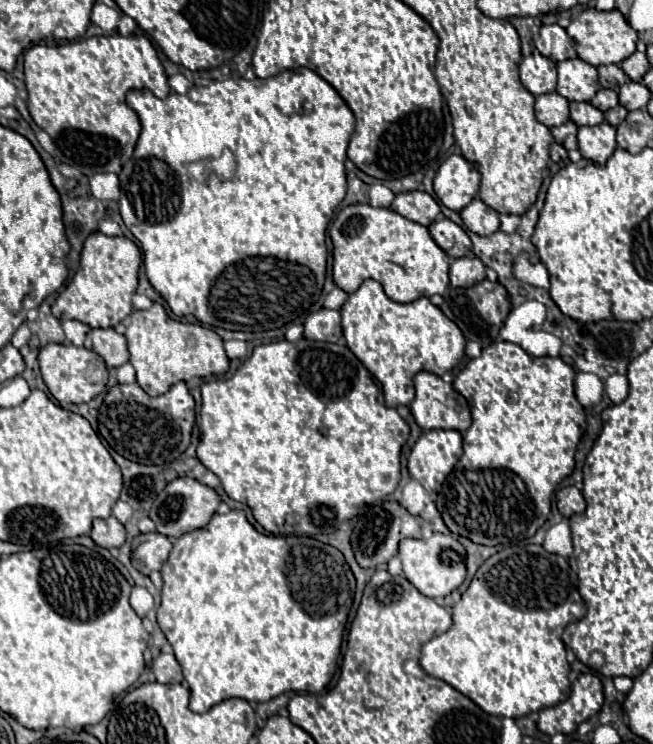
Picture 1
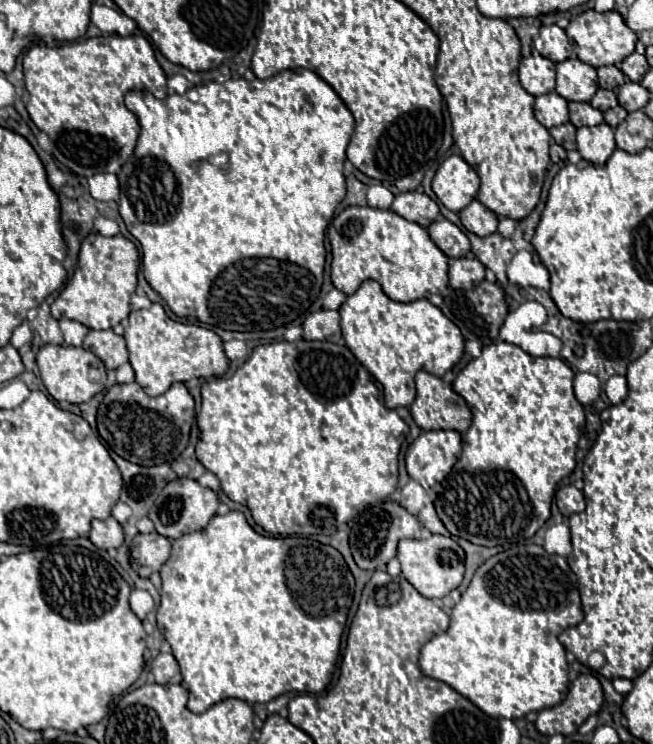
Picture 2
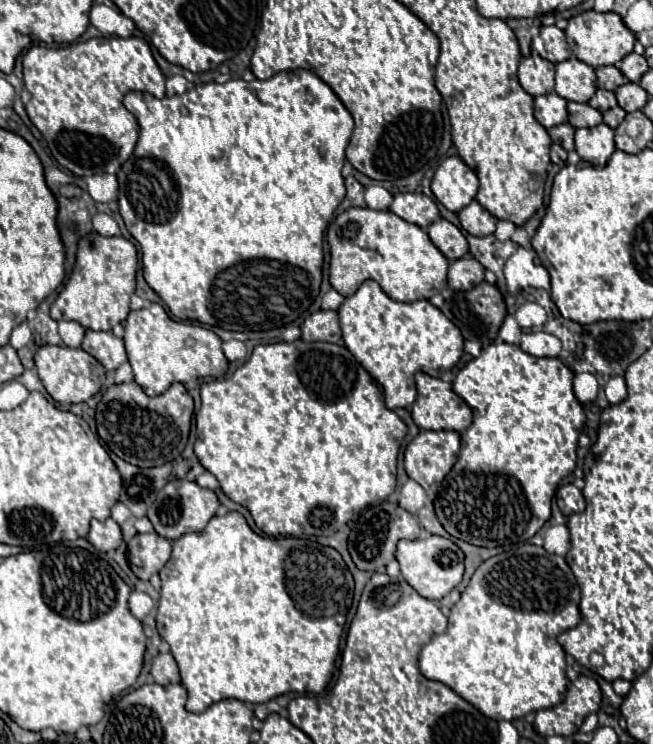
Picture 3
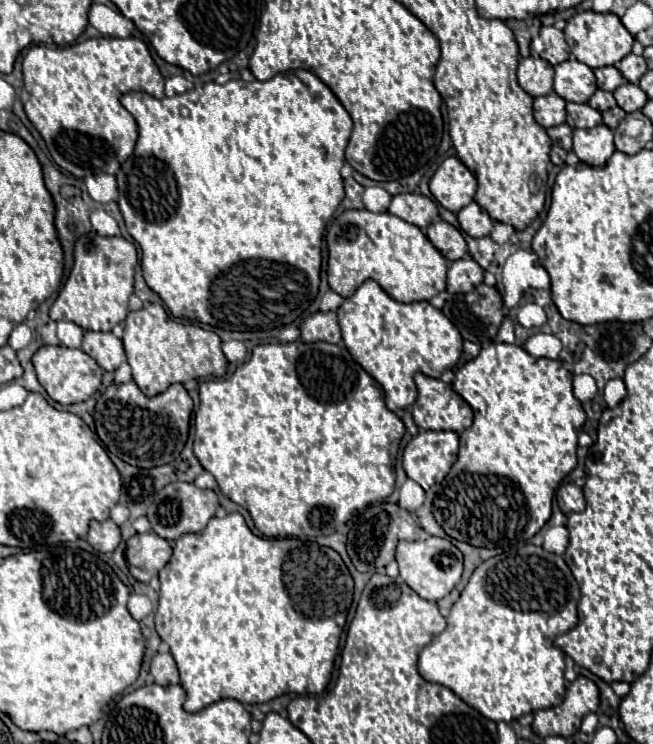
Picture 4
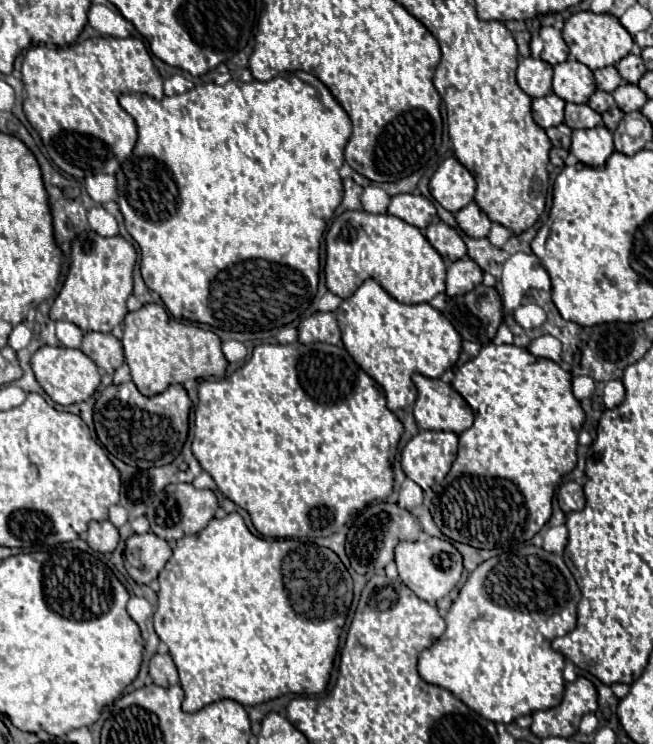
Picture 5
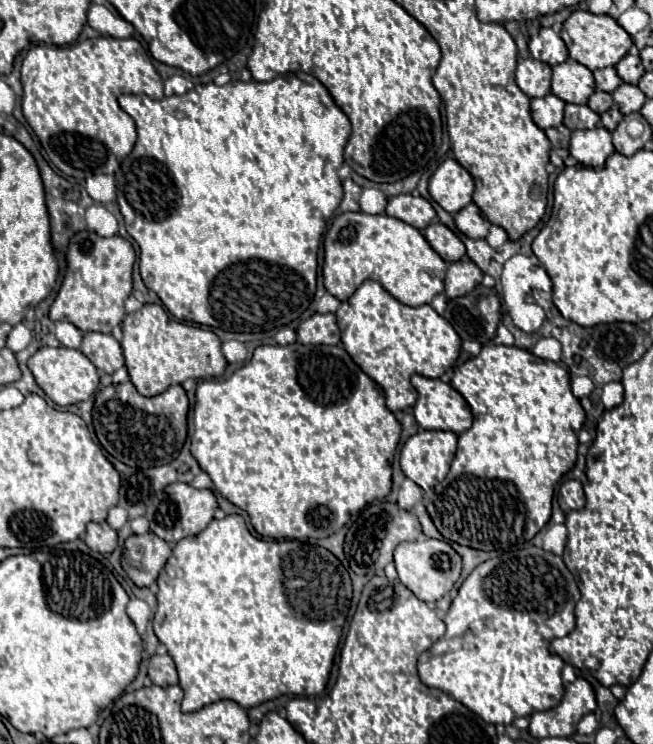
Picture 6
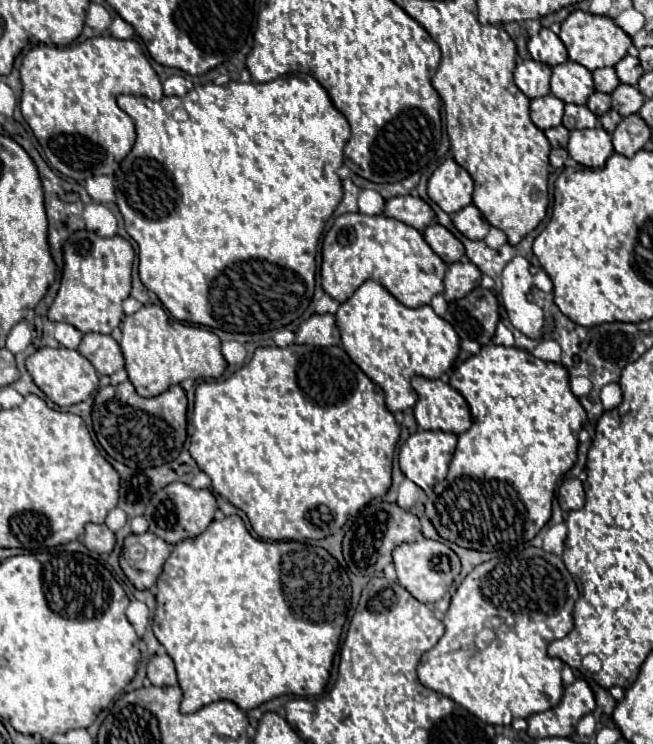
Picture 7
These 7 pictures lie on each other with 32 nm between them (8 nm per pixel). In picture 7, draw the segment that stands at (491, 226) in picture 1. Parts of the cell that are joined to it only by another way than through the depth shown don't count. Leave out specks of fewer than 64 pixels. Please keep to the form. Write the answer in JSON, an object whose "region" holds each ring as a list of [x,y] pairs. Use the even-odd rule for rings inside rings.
{"region":[[[474,204],[456,212],[452,216],[452,220],[454,220],[454,226],[470,240],[482,240],[490,230],[490,224],[484,220],[484,216],[480,214],[480,210]]]}

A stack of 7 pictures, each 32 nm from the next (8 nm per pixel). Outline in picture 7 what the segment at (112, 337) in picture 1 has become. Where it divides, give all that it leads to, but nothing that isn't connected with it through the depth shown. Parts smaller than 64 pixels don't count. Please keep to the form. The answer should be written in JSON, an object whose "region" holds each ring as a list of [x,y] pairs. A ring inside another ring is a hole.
{"region":[[[96,332],[84,334],[78,352],[82,356],[86,356],[100,374],[110,376],[110,374],[118,372],[120,368],[124,368],[122,350],[120,350],[118,342],[112,336],[96,334]]]}

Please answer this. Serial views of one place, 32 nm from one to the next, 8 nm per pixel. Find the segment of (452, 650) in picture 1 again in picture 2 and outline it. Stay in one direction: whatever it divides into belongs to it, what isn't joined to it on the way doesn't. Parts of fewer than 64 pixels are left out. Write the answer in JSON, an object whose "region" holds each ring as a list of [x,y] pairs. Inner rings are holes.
{"region":[[[522,544],[522,546],[510,548],[510,552],[500,552],[500,554],[492,556],[492,558],[488,558],[476,570],[476,574],[474,574],[470,586],[466,588],[466,592],[462,594],[460,602],[452,608],[450,628],[444,634],[434,636],[430,642],[426,642],[422,646],[422,652],[420,652],[420,668],[422,668],[422,672],[426,676],[436,678],[436,680],[442,680],[448,686],[452,686],[456,692],[460,692],[464,698],[468,698],[470,702],[474,702],[482,712],[486,712],[492,718],[510,718],[510,720],[522,718],[528,712],[540,712],[544,708],[556,706],[556,704],[560,704],[566,698],[568,686],[570,686],[570,682],[568,682],[568,662],[564,660],[566,652],[564,652],[564,646],[560,644],[558,636],[562,634],[564,628],[578,624],[582,618],[584,618],[584,610],[582,610],[582,602],[580,602],[580,592],[578,592],[578,580],[576,580],[576,574],[570,570],[566,558],[556,556],[556,554],[548,554],[542,546],[536,546],[536,544]]]}

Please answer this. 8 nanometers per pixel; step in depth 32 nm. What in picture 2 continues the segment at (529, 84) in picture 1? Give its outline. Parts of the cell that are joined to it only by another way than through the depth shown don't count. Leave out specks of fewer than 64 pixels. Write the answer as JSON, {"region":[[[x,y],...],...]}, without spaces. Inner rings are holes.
{"region":[[[530,54],[528,58],[522,58],[522,62],[518,66],[518,74],[520,74],[522,86],[532,96],[554,92],[554,86],[556,86],[556,64],[550,62],[548,58],[544,58],[544,56]]]}

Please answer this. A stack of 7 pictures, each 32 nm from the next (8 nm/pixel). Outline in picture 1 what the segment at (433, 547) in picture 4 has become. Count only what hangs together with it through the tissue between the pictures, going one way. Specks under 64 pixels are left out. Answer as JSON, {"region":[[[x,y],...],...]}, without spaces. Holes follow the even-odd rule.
{"region":[[[432,534],[428,540],[406,538],[400,542],[400,560],[406,578],[428,598],[444,598],[454,592],[466,578],[466,548],[452,536]]]}

